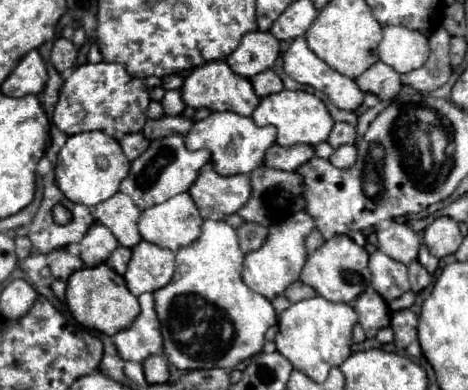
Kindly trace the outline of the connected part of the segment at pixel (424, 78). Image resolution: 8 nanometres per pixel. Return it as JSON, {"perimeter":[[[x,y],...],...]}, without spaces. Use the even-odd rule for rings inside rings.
{"perimeter":[[[438,28],[430,36],[430,58],[418,70],[412,70],[402,76],[402,84],[412,86],[414,90],[428,94],[448,82],[450,68],[450,34],[444,28]]]}

